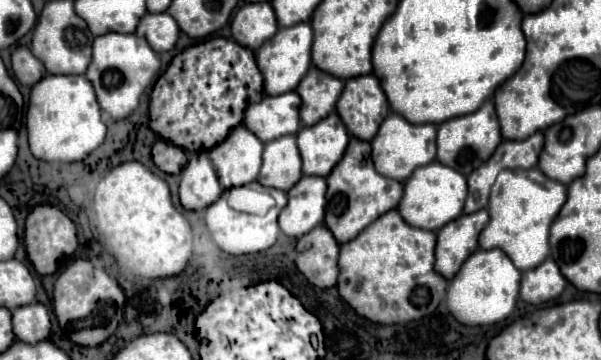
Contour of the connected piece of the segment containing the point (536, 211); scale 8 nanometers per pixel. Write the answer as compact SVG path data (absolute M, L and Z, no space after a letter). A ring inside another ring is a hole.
M506 169L496 177L492 185L488 213L490 223L484 227L478 239L478 249L504 249L516 269L528 271L540 265L548 253L548 229L556 213L566 201L566 187L558 181L544 177L538 169Z

